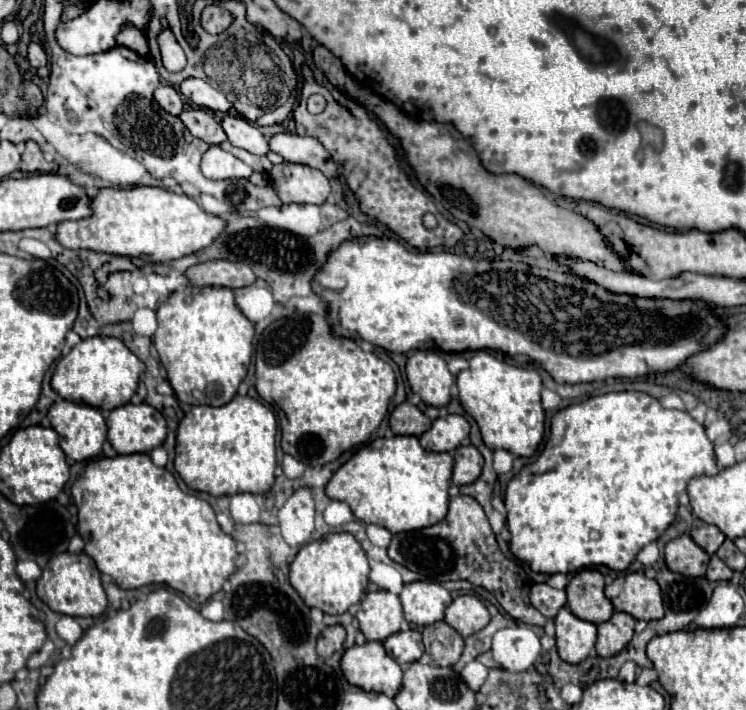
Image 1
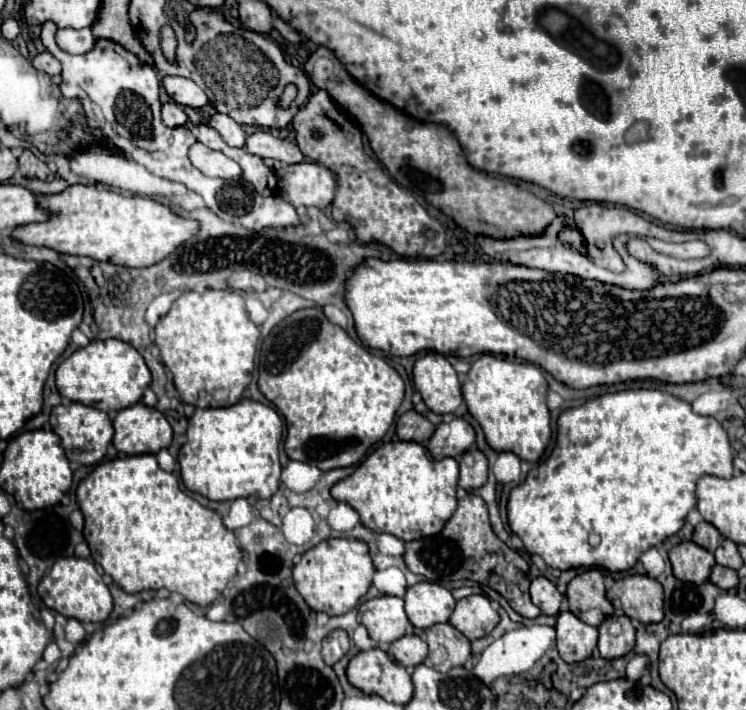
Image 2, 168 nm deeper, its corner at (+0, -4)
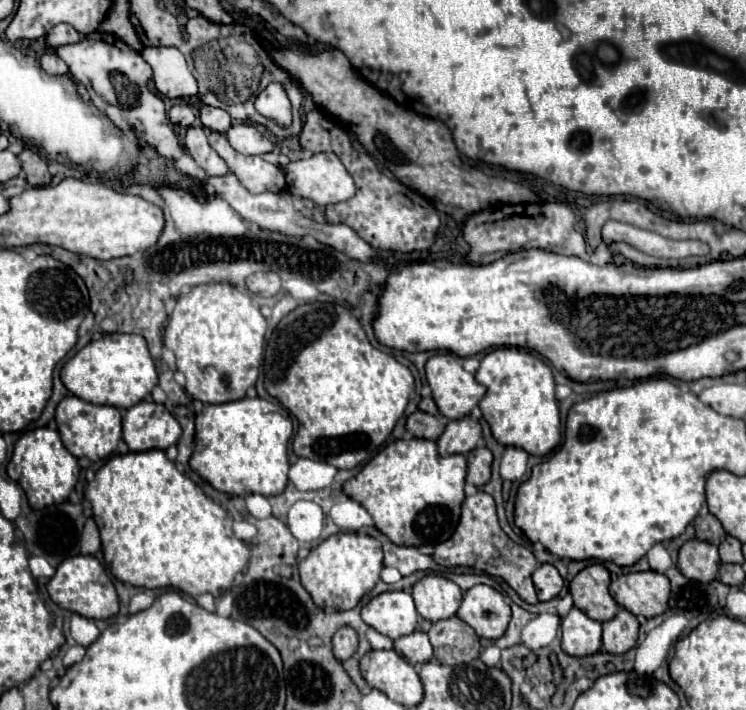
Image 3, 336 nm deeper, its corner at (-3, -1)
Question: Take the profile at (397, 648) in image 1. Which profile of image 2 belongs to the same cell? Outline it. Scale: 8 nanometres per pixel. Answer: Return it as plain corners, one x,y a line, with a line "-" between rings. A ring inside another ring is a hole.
411,634
411,636
403,636
399,640
395,640
389,648
389,654
403,666
411,668
411,666
419,666
427,660
427,644

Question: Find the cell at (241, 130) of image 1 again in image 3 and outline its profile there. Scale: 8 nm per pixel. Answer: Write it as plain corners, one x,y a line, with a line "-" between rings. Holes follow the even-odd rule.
202,105
200,121
204,127
208,127
212,131
220,131
220,133
226,133
232,127
232,117
226,111
216,109
216,107
208,107
208,105

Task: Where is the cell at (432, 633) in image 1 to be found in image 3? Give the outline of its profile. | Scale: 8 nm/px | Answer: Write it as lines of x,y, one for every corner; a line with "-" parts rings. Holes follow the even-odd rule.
458,617
432,623
428,637
434,647
434,657
444,665
468,663
480,653
480,637

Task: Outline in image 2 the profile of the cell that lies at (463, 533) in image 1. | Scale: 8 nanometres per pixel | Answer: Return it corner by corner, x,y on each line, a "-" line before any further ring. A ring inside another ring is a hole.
469,494
463,500
459,500
459,506
451,520
445,524
443,532
431,538
421,538
407,542
405,562
409,564
411,572
417,572
425,576
431,582
443,582
443,580
475,580
481,584
487,584
495,588
501,596
507,598
507,602
513,606
515,612
519,612
525,618
537,618
541,612
529,598
529,564
511,550
505,542
501,542
489,524
487,504
477,494

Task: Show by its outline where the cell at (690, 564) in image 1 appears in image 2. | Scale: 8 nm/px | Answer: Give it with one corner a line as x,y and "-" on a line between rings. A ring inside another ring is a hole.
681,542
673,546
669,552
669,560
673,566
673,574
683,582
693,584
707,582
711,568
715,566
713,554
693,542

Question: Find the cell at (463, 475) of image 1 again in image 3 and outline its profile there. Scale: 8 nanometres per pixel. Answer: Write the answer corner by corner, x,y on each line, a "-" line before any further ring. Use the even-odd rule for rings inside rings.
478,447
472,453
466,455
468,459
468,475
466,483
482,487
490,481
490,465
492,465
492,453
486,447

